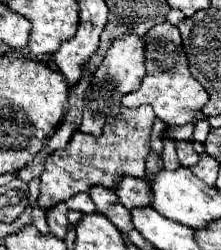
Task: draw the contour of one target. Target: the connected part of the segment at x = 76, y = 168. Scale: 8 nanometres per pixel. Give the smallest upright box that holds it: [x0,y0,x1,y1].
[38,105,154,209]

